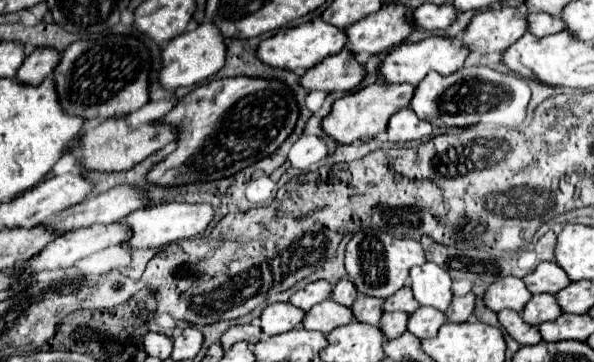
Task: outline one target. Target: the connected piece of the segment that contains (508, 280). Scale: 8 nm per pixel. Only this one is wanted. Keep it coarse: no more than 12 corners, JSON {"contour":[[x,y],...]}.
{"contour":[[505,276],[489,286],[493,312],[521,312],[533,294],[521,278]]}

